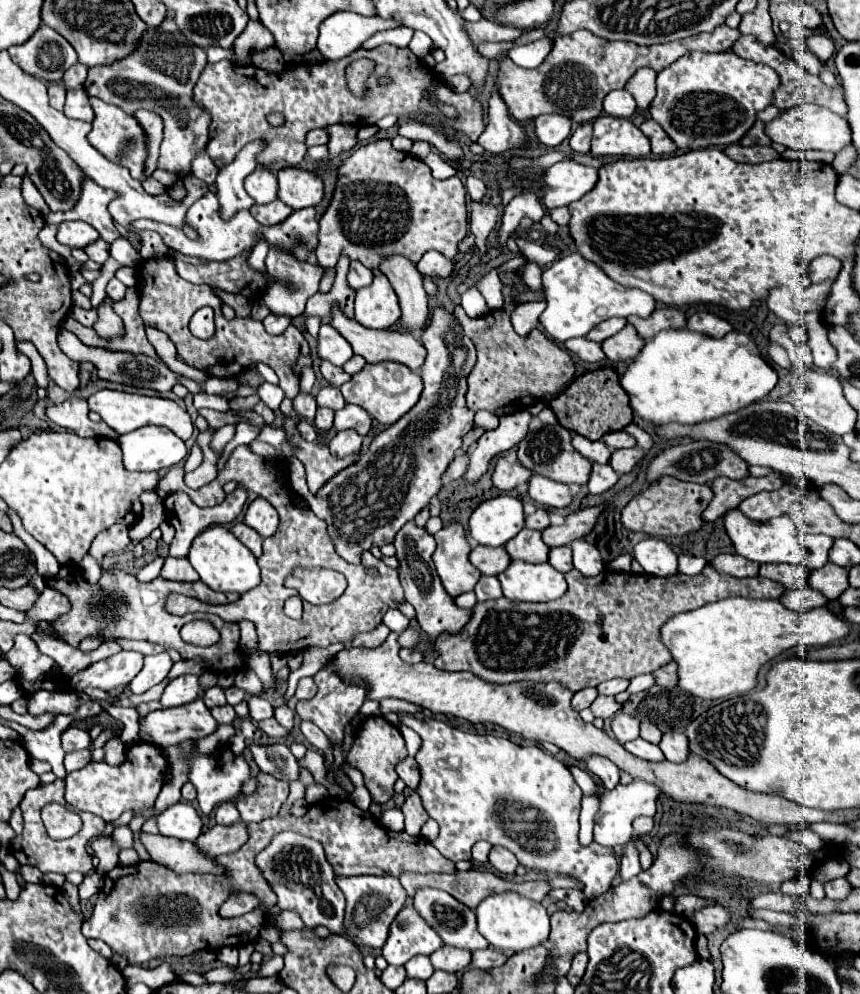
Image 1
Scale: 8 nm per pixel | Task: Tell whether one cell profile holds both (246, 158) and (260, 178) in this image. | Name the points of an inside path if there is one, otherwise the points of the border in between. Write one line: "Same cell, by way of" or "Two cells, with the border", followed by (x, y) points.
Two cells, with the border (255, 204), (255, 200), (247, 193), (247, 191), (245, 191), (244, 180), (259, 165)

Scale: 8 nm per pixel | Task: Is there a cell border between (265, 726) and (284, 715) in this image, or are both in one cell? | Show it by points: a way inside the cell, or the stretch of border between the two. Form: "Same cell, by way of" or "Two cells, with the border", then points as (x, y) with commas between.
Two cells, with the border (274, 717), (283, 727), (285, 727), (285, 729), (288, 729), (290, 732)

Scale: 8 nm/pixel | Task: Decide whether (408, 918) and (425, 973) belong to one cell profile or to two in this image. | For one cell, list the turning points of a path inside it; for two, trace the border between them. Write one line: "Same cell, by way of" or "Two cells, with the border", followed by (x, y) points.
Two cells, with the border (405, 966), (409, 962), (409, 959), (412, 959), (417, 955), (429, 956)

